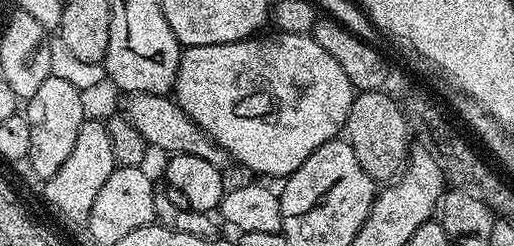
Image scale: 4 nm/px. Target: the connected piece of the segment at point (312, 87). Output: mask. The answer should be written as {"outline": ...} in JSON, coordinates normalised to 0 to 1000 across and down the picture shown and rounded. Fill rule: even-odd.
{"outline":[[[545,126],[533,130],[533,138],[533,150],[494,142],[482,167],[459,167],[457,175],[434,175],[432,183],[366,187],[354,211],[352,252],[344,276],[340,407],[344,431],[356,451],[364,451],[364,467],[372,467],[372,484],[387,516],[395,516],[395,533],[405,557],[426,598],[434,598],[434,614],[442,614],[455,659],[463,654],[473,683],[486,687],[492,703],[510,703],[516,720],[553,728],[586,675],[589,646],[597,646],[597,630],[605,630],[605,614],[613,614],[613,598],[650,569],[669,528],[671,488],[683,451],[691,366],[675,321],[675,305],[667,305],[660,256],[652,256],[652,240],[644,240],[644,224],[636,224],[636,207],[628,207],[628,191],[621,191],[621,175],[613,175],[607,146],[574,142],[572,134]]]}

